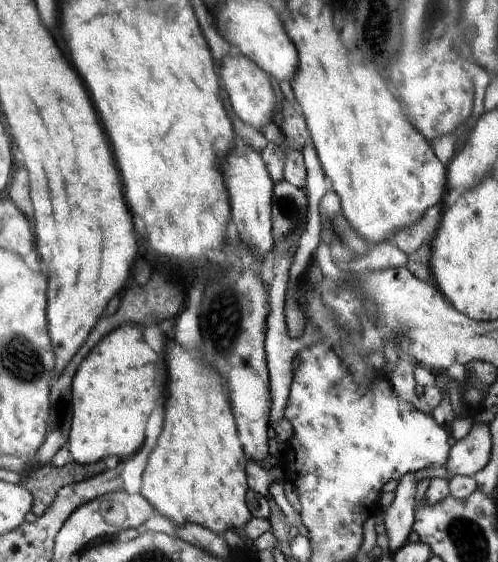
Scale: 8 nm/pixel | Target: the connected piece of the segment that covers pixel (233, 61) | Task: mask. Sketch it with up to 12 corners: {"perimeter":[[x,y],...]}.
{"perimeter":[[233,50],[215,65],[233,111],[262,133],[276,101],[269,75]]}

